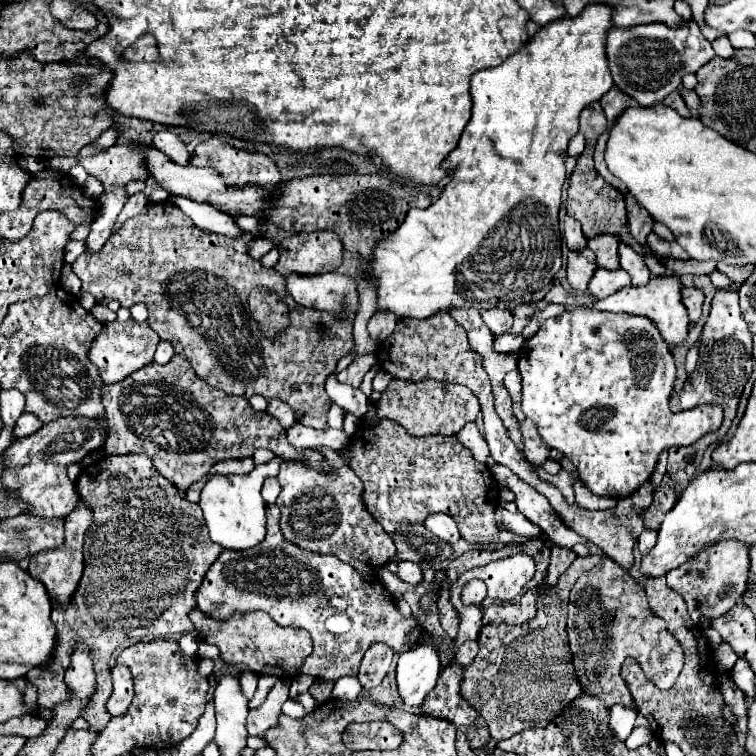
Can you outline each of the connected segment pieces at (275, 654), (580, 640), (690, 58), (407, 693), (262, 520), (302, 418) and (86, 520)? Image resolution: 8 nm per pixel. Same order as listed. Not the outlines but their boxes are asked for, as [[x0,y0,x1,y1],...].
[[192,610,312,678],[566,558,684,710],[606,20,714,106],[396,648,440,708],[200,456,284,550],[72,202,354,430],[30,502,92,604]]

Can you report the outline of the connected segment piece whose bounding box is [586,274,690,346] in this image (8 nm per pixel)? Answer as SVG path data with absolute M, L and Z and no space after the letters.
M670 274L670 276L658 276L652 278L646 286L626 286L620 288L618 292L602 298L602 300L594 300L590 304L586 304L586 308L594 308L594 310L608 310L608 312L626 312L626 314L638 314L638 316L648 316L658 328L660 334L664 336L664 340L668 340L670 346L680 346L688 334L688 314L686 308L682 304L682 282L678 274Z

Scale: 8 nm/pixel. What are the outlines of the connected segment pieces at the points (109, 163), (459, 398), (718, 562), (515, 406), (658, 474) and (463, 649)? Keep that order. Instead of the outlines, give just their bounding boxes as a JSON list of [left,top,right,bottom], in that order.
[[80,144,146,190],[364,380,480,436],[666,544,748,626],[504,370,525,421],[652,450,668,488],[456,640,478,664]]

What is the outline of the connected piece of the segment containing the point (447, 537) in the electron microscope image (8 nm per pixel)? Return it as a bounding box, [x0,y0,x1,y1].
[424,512,460,544]

